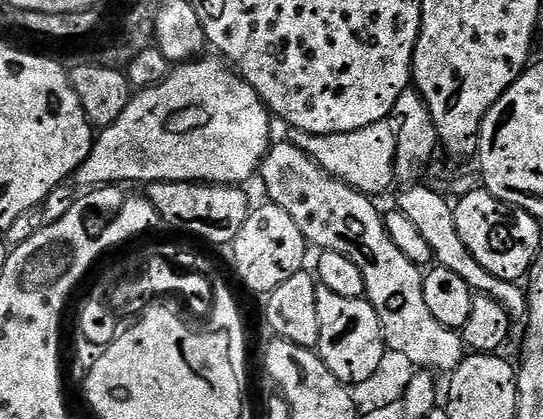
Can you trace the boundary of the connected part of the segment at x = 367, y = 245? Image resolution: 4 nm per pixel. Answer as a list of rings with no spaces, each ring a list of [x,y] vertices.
[[[289,139],[276,140],[263,157],[258,176],[263,177],[263,185],[267,188],[266,200],[272,205],[281,207],[281,211],[289,211],[293,223],[301,227],[301,235],[319,251],[337,251],[337,255],[345,255],[345,259],[353,259],[365,275],[365,297],[377,311],[377,319],[381,319],[383,342],[392,354],[400,353],[405,360],[419,371],[434,371],[436,374],[454,373],[465,356],[462,336],[456,330],[445,327],[429,315],[429,307],[425,307],[425,291],[423,290],[424,270],[415,265],[401,253],[401,248],[387,233],[384,225],[384,214],[374,205],[372,198],[359,192],[352,185],[339,181],[329,171],[325,171],[301,147],[297,147]]]

